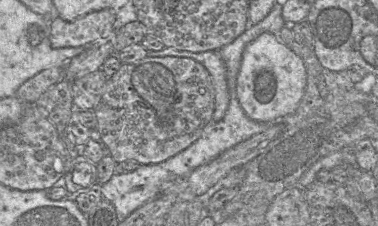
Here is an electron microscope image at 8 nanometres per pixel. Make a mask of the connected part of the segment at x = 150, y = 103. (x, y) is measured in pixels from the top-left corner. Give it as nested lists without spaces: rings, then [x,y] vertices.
[[[147,55],[135,63],[122,64],[105,84],[105,91],[95,109],[96,130],[101,144],[116,163],[136,160],[141,165],[157,164],[193,144],[212,121],[214,86],[208,70],[199,62],[182,56]]]

